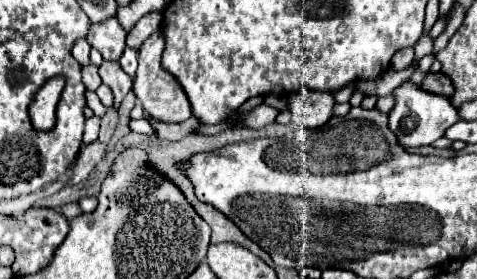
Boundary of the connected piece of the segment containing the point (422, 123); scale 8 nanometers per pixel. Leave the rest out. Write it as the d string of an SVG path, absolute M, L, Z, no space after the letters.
M412 80L402 82L396 90L394 90L394 108L390 110L388 118L390 118L390 130L398 136L400 144L406 148L414 148L414 146L424 146L424 144L434 144L438 138L444 136L446 128L450 128L458 118L456 108L450 104L448 96L442 94L434 94L430 90L424 90L422 84L416 84Z

